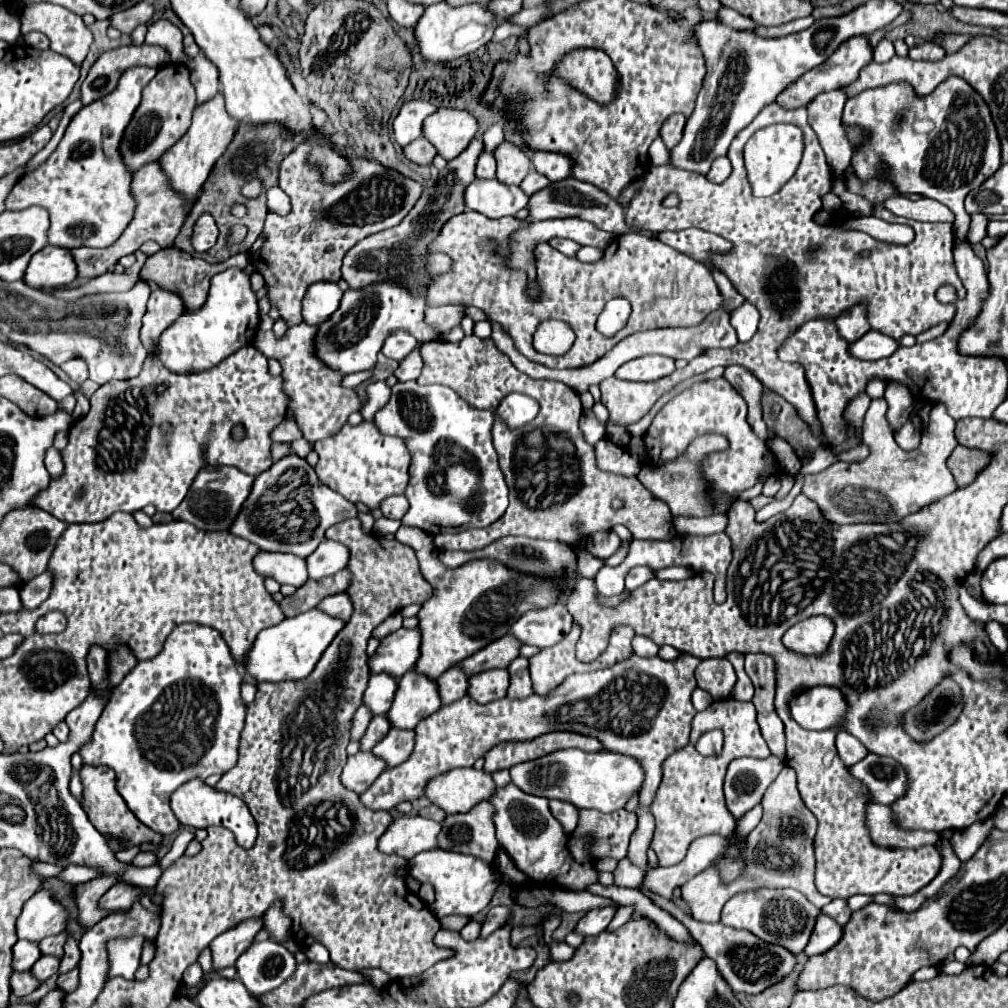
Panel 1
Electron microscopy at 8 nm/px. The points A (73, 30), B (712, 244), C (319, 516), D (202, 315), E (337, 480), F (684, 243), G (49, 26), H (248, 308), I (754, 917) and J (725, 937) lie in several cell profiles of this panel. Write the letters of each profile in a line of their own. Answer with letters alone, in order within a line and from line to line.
A G
B F
C
D H
E
I
J

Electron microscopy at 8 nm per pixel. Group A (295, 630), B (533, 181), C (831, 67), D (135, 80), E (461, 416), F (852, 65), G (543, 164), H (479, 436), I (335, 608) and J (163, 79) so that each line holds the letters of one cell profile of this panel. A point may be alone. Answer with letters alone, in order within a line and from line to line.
A
B
C F
D
E H
G
I
J

